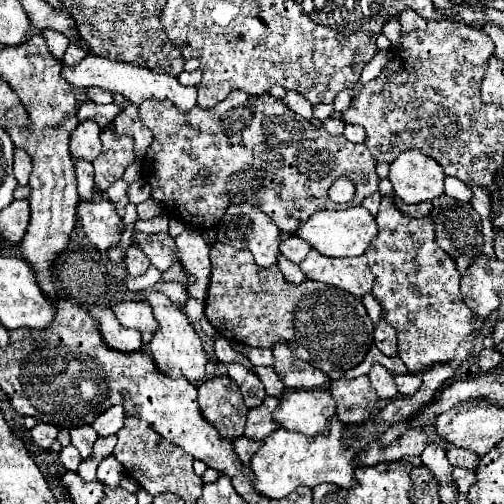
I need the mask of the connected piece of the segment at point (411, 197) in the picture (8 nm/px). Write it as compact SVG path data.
M406 150L390 162L388 180L394 186L394 194L406 204L434 200L444 192L442 166L420 150Z

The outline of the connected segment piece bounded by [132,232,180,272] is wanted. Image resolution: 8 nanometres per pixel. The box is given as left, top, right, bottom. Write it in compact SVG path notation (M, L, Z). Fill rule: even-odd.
M136 232L132 240L150 256L150 262L160 270L166 272L172 268L174 262L180 262L180 252L176 248L176 242L170 234L140 234Z

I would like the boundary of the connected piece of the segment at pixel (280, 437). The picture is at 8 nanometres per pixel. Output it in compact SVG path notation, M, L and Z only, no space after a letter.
M338 416L330 418L328 434L318 436L302 436L300 432L292 432L286 428L278 428L270 438L264 440L262 448L252 456L252 472L254 472L254 488L256 492L268 498L284 498L296 486L314 488L316 484L330 482L340 488L350 488L354 484L354 462L360 458L360 452L366 450L368 440L356 434L346 434L348 424L340 422Z

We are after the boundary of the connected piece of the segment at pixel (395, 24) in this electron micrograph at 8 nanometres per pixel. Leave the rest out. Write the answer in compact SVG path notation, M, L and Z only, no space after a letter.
M393 16L382 30L382 33L388 38L391 44L399 40L400 32L401 27L396 16Z

